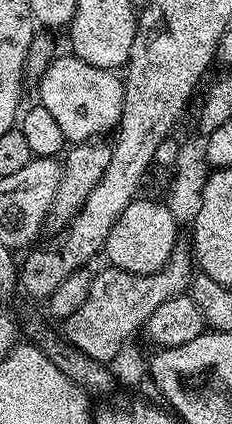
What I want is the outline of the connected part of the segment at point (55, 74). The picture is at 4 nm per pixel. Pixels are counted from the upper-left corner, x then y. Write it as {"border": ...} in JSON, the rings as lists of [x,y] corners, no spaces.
{"border":[[[57,55],[40,74],[39,81],[39,103],[58,121],[66,142],[92,141],[121,124],[125,83],[114,70],[91,67],[91,63],[72,55]]]}

